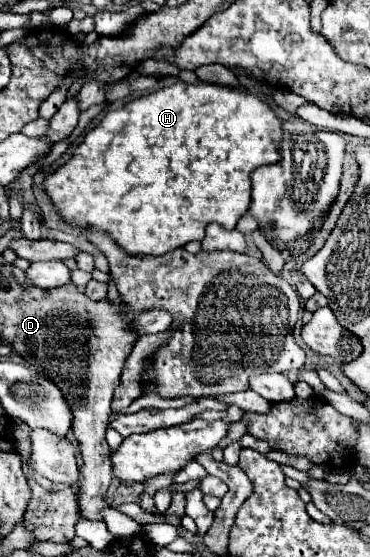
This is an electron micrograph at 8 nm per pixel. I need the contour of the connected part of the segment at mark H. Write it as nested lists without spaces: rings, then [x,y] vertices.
[[[175,82],[171,86],[157,90],[157,92],[135,98],[117,110],[107,112],[107,116],[101,120],[101,124],[95,126],[85,136],[85,140],[77,146],[73,158],[45,178],[45,190],[51,196],[59,214],[63,216],[63,220],[67,220],[75,226],[81,226],[81,228],[101,228],[101,230],[109,232],[115,238],[115,242],[133,256],[135,254],[159,256],[159,254],[165,254],[169,250],[175,250],[179,246],[185,246],[191,240],[203,240],[205,228],[211,222],[221,224],[225,230],[235,228],[237,220],[247,212],[249,202],[251,202],[251,172],[259,166],[277,164],[281,160],[281,150],[279,150],[281,140],[283,140],[281,138],[281,134],[283,134],[281,124],[283,124],[283,120],[275,114],[275,110],[267,102],[259,100],[255,94],[251,94],[245,88],[205,84],[205,82],[201,82],[201,84],[179,84],[179,82]]]

